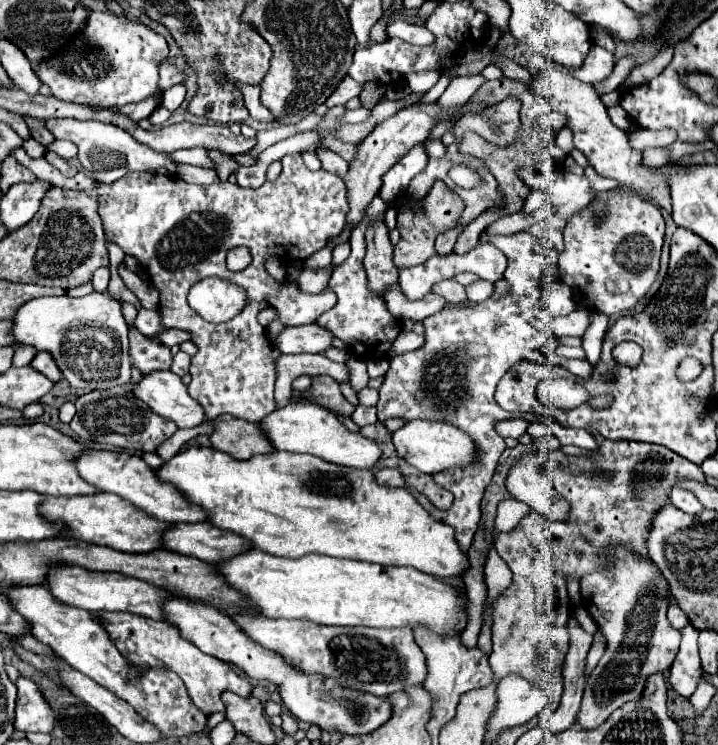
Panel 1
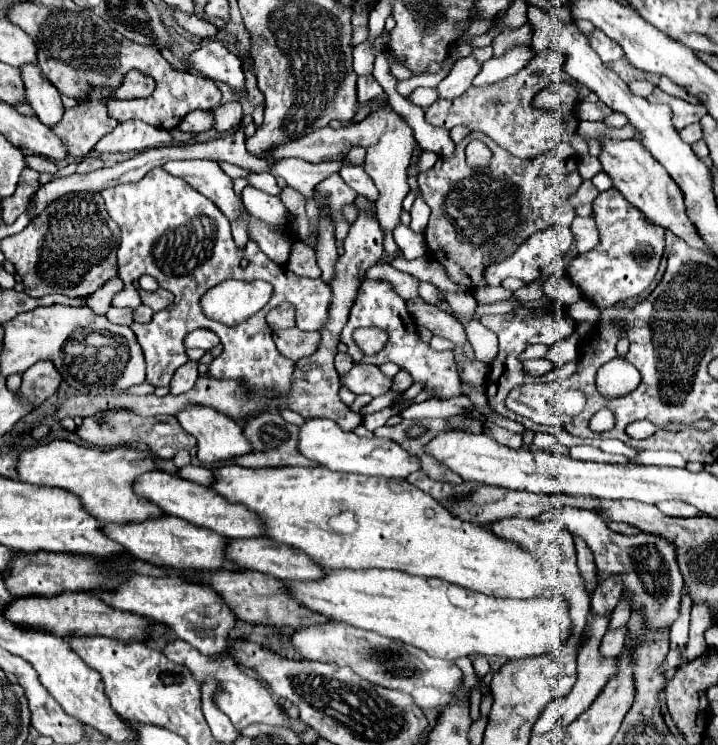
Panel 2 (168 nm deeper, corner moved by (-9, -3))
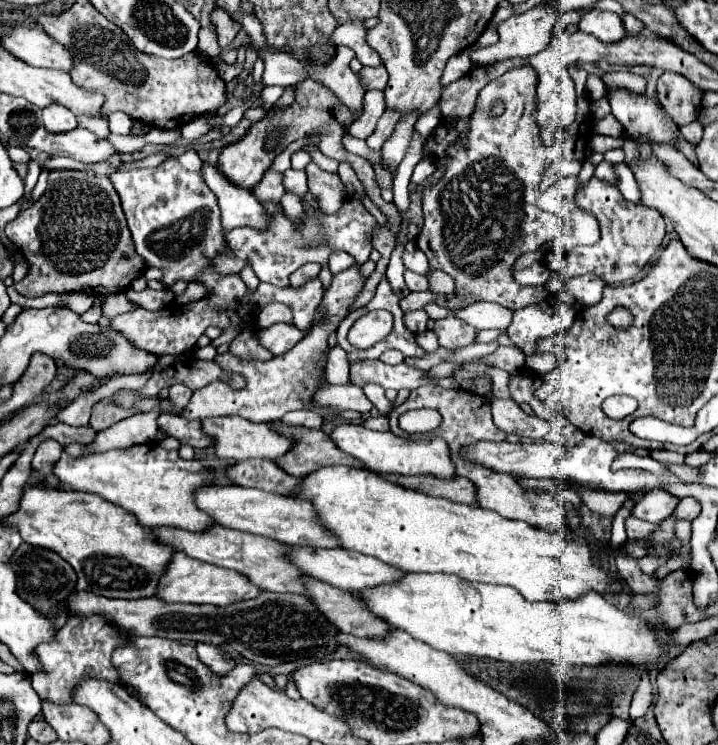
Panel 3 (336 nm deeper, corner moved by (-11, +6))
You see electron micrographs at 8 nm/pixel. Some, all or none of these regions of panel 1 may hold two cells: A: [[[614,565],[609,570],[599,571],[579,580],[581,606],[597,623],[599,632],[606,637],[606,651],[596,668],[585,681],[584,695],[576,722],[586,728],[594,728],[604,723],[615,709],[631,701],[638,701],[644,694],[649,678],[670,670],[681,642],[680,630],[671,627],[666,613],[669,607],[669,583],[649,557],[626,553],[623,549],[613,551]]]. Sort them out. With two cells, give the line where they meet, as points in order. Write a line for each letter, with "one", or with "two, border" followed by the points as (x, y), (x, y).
A: one

